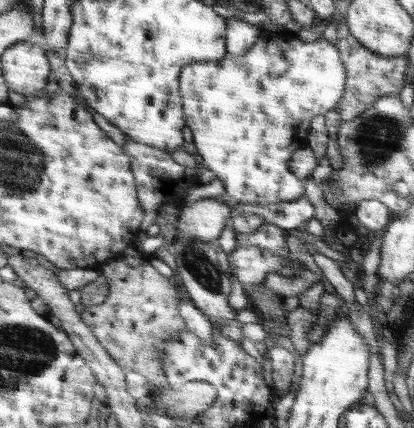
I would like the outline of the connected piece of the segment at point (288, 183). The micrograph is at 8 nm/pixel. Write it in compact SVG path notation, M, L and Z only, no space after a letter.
M297 35L294 39L274 39L274 41L264 41L260 37L248 49L244 55L224 56L218 61L194 62L183 67L179 75L179 94L183 105L185 126L192 131L193 142L196 146L198 158L203 160L205 167L210 169L218 179L222 180L225 187L225 194L229 195L233 201L239 203L278 203L279 201L294 201L304 196L304 182L298 179L289 168L289 161L292 154L306 143L310 122L315 115L324 115L327 111L334 110L336 103L340 101L344 93L347 75L344 64L340 59L340 54L335 46L332 46L322 35L320 40L304 43Z

